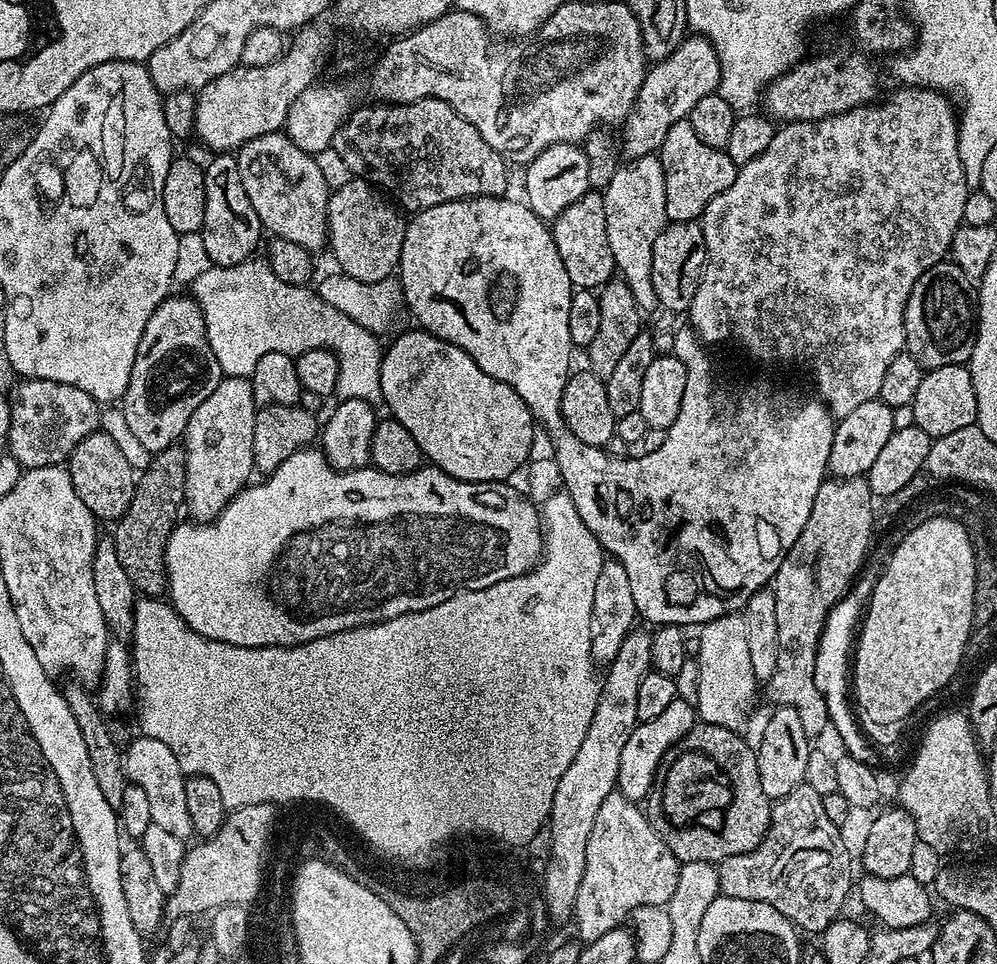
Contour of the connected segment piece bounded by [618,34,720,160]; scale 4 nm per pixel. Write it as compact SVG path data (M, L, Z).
M685 35L682 43L665 60L655 61L645 71L644 81L638 90L636 105L632 107L632 112L626 121L626 127L623 129L623 131L625 130L624 140L622 136L618 144L619 151L628 160L637 160L639 156L650 156L659 153L662 142L666 138L667 132L670 131L670 126L674 126L674 122L679 120L686 120L690 110L694 110L695 103L701 98L713 95L719 89L719 86L720 63L718 62L718 54L714 50L714 46L705 36Z

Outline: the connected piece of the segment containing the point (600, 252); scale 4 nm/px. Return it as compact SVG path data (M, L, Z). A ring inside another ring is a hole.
M589 190L585 196L578 198L562 214L551 221L554 246L558 246L558 254L562 258L562 266L566 266L566 274L570 274L573 289L590 288L599 290L617 275L614 254L610 250L610 242L606 238L606 210L604 198L599 191Z

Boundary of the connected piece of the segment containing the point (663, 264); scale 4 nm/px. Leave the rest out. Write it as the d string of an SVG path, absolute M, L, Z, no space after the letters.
M673 220L665 223L658 238L654 238L652 253L657 305L668 312L687 313L690 302L694 302L694 294L698 294L698 286L702 282L702 274L708 261L703 227L695 220Z

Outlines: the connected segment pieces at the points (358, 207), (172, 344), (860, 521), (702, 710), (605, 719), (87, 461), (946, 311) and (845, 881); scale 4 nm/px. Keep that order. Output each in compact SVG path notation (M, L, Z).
M353 177L329 195L328 244L345 275L376 283L389 279L399 267L407 219L390 203L375 185L363 177Z
M188 294L176 295L167 296L158 310L150 314L150 322L146 322L146 330L142 330L142 342L138 342L138 354L130 370L130 382L122 397L126 423L138 437L138 442L142 442L142 446L146 446L146 450L153 454L175 445L183 437L190 414L194 414L194 410L198 410L198 406L202 406L202 402L214 394L214 386L218 386L222 379L218 358L214 358L214 350L210 348L199 302Z
M855 476L845 480L824 479L818 486L818 494L814 494L814 506L810 506L810 518L806 518L806 526L802 534L798 534L798 542L794 542L794 546L784 556L782 566L776 572L774 591L778 606L778 666L771 678L766 681L766 688L773 705L798 710L802 726L809 738L816 738L824 731L827 733L830 728L826 698L822 690L818 690L818 682L814 682L816 655L820 635L830 610L852 587L873 547L872 527L876 524L876 512L872 509L872 503L874 497L865 477Z
M740 614L723 616L706 622L699 632L700 677L696 680L694 707L705 724L739 729L758 687L754 666L750 666L750 634L746 634L746 622Z
M638 631L628 633L617 657L607 665L608 677L605 675L600 685L600 697L594 718L590 718L590 730L586 730L586 738L582 738L582 746L578 746L578 754L574 754L574 762L570 762L566 774L562 774L558 790L554 790L550 817L553 846L549 848L542 881L545 906L552 918L573 915L578 886L582 886L582 874L586 870L586 842L590 842L594 817L606 794L617 791L618 762L638 723L638 688L652 668L654 639L651 631Z
M97 430L82 438L82 442L78 442L68 457L66 467L70 480L74 482L74 490L78 490L78 498L86 502L97 521L115 522L126 514L131 499L134 498L138 472L130 466L130 462L126 462L126 457L122 450L118 450L118 445L114 443L114 438L110 438L110 434Z
M954 262L930 266L930 270L914 282L914 290L906 304L905 349L925 370L938 366L967 365L976 341L977 319L974 281Z
M802 783L794 790L790 790L790 794L786 794L782 799L775 801L772 805L772 821L768 827L768 832L761 839L760 843L751 848L746 854L734 854L726 859L719 861L716 873L718 874L718 882L723 895L733 896L734 898L746 898L750 902L766 902L766 906L774 906L774 910L778 910L778 914L782 914L796 925L801 933L813 932L819 934L826 930L826 926L830 926L830 922L834 922L843 912L844 903L848 900L848 891L853 891L854 878L852 882L852 856L848 853L848 844L844 841L841 829L834 822L830 822L830 817L826 815L826 809L822 806L824 798L818 794L818 790L814 790L814 786Z

